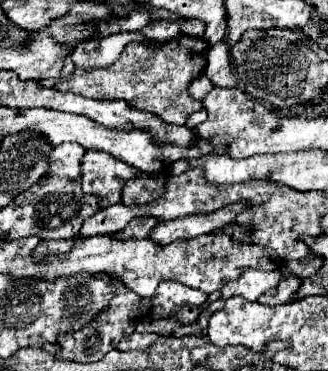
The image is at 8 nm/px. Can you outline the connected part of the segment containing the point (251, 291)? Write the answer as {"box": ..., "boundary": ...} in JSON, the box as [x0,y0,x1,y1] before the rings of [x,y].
{"box":[222,268,280,302],"boundary":[[[246,268],[246,272],[238,280],[232,280],[222,288],[222,300],[232,296],[242,296],[254,302],[262,292],[274,288],[278,282],[280,282],[280,270],[266,272],[266,270]]]}

